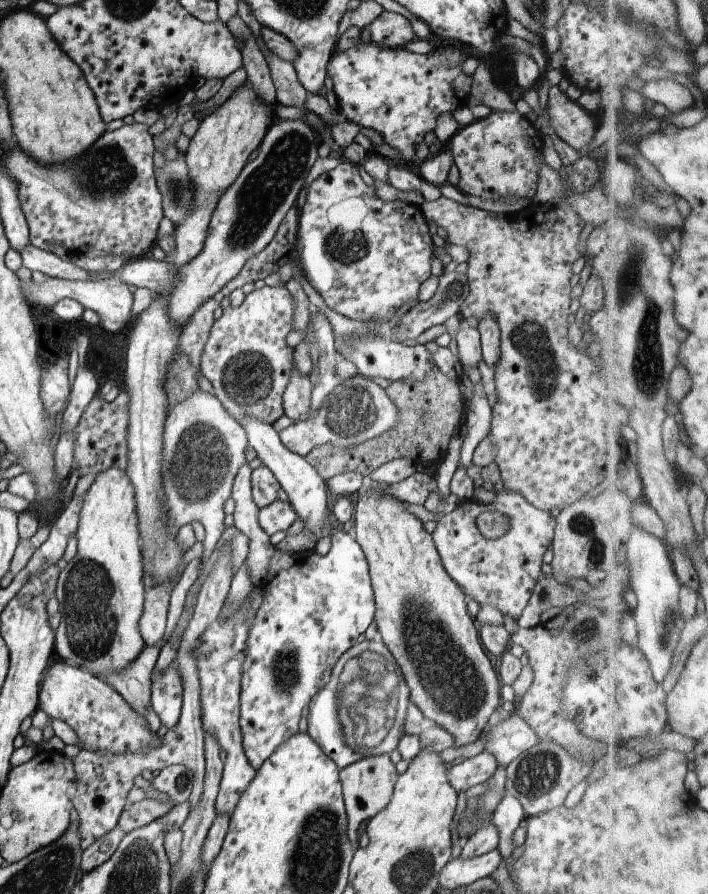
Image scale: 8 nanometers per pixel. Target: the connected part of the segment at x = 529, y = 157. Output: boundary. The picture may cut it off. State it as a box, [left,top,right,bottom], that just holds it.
[449,111,543,200]

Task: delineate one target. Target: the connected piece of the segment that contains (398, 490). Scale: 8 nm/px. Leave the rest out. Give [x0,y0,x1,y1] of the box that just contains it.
[378,472,437,505]

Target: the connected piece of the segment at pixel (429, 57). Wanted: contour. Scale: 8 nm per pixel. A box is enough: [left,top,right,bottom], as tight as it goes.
[328,42,472,163]

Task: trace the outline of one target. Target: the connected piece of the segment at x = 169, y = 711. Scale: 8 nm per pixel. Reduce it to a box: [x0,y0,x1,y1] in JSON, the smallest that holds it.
[150,662,183,729]

